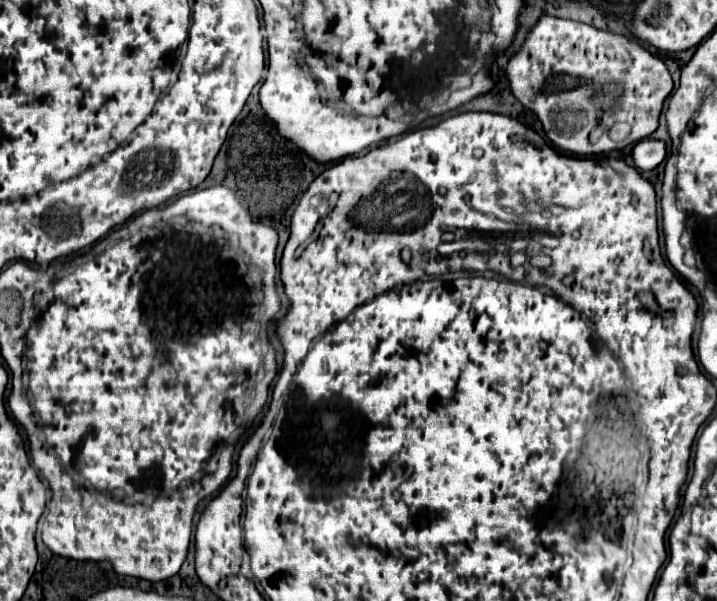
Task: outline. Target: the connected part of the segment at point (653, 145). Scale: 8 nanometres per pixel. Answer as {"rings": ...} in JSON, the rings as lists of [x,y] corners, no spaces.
{"rings":[[[642,139],[632,149],[634,167],[640,169],[640,171],[652,171],[654,167],[658,167],[664,161],[664,157],[666,157],[666,145],[664,145],[664,141]]]}

